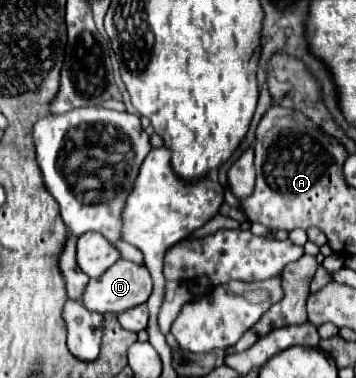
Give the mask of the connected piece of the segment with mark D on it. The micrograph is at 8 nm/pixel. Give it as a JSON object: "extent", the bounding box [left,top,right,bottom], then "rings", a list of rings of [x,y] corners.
{"extent":[83,259,153,313],"rings":[[[119,259],[99,279],[89,281],[87,291],[83,295],[83,305],[89,311],[97,311],[97,313],[121,313],[121,311],[127,311],[131,307],[145,303],[151,295],[151,289],[153,289],[153,283],[151,283],[151,275],[145,265]]]}

